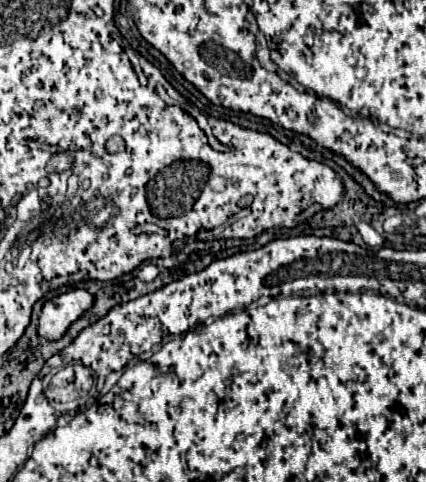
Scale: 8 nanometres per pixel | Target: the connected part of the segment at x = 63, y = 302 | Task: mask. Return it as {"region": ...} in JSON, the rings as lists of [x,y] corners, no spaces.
{"region":[[[71,289],[63,295],[45,301],[39,313],[37,335],[49,341],[61,339],[67,327],[73,321],[77,321],[91,305],[93,305],[93,295],[89,295],[83,289]]]}

